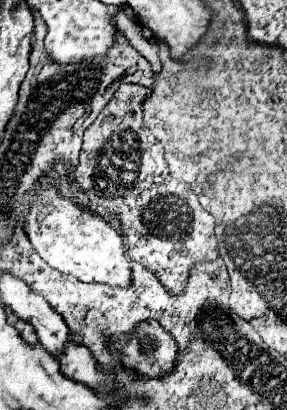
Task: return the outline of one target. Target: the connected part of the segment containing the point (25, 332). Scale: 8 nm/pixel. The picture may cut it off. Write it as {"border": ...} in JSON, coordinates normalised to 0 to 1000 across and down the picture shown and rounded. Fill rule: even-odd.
{"border":[[[63,780],[63,785],[56,785],[56,805],[70,810],[77,829],[91,829],[98,839],[125,839],[125,834],[132,834],[132,820],[125,820],[118,800],[111,800],[98,785],[84,785],[84,780]]]}

